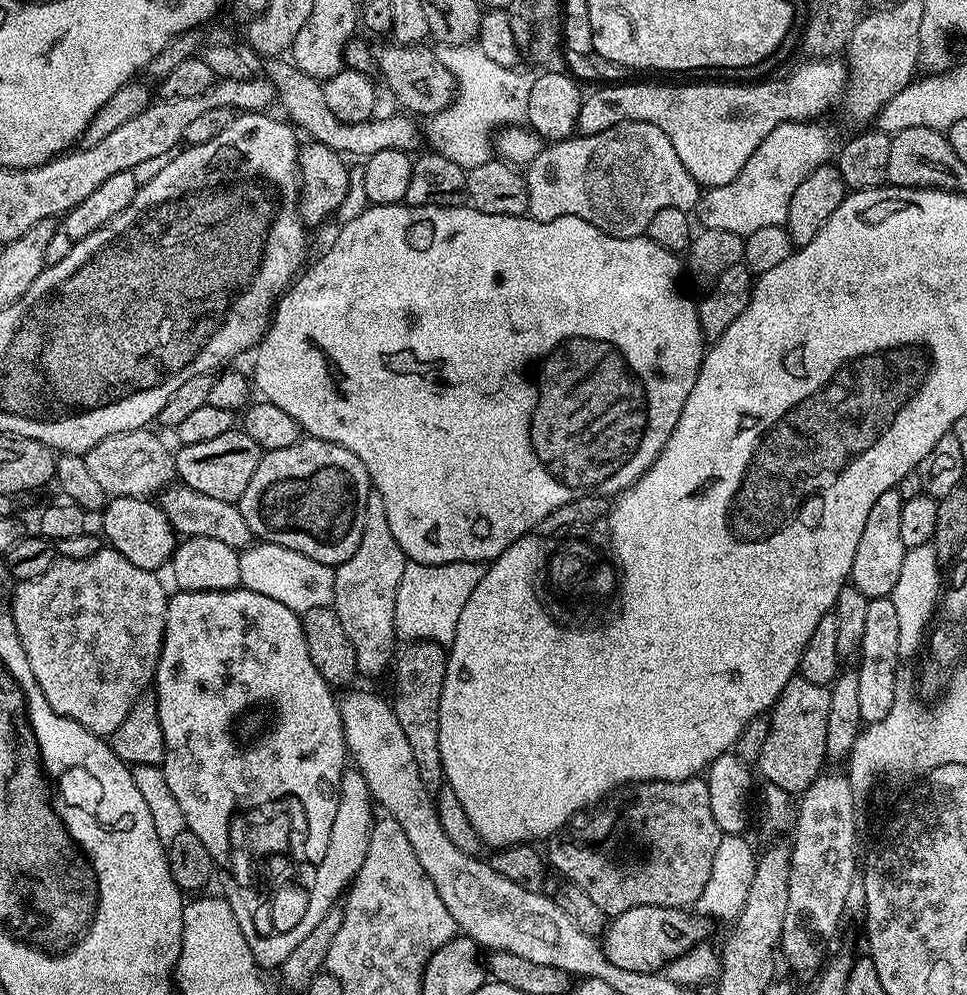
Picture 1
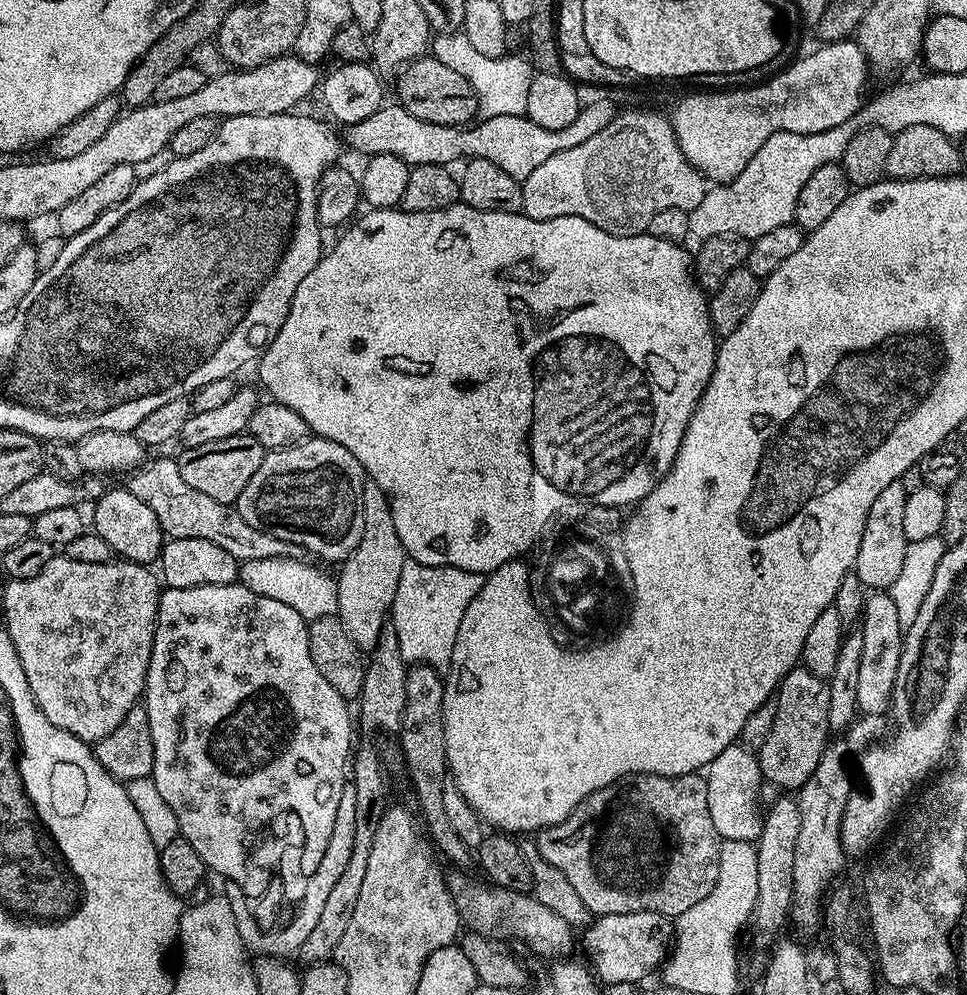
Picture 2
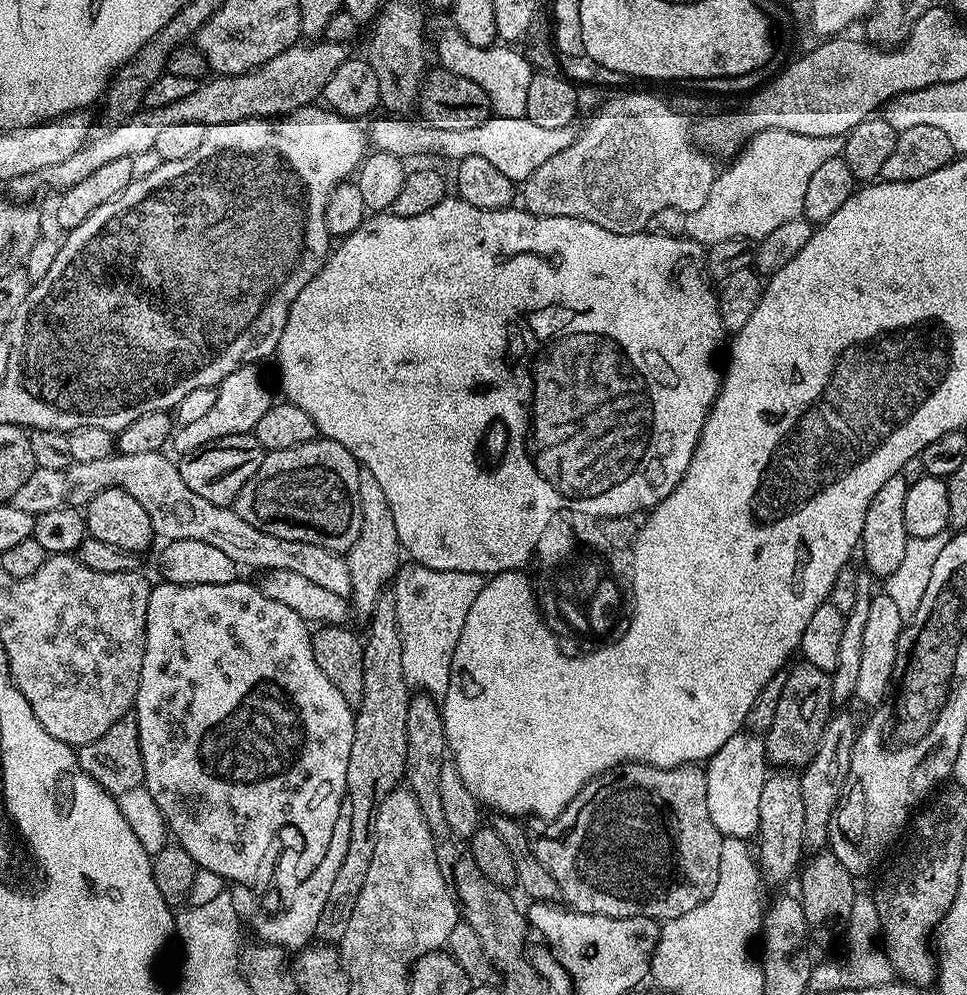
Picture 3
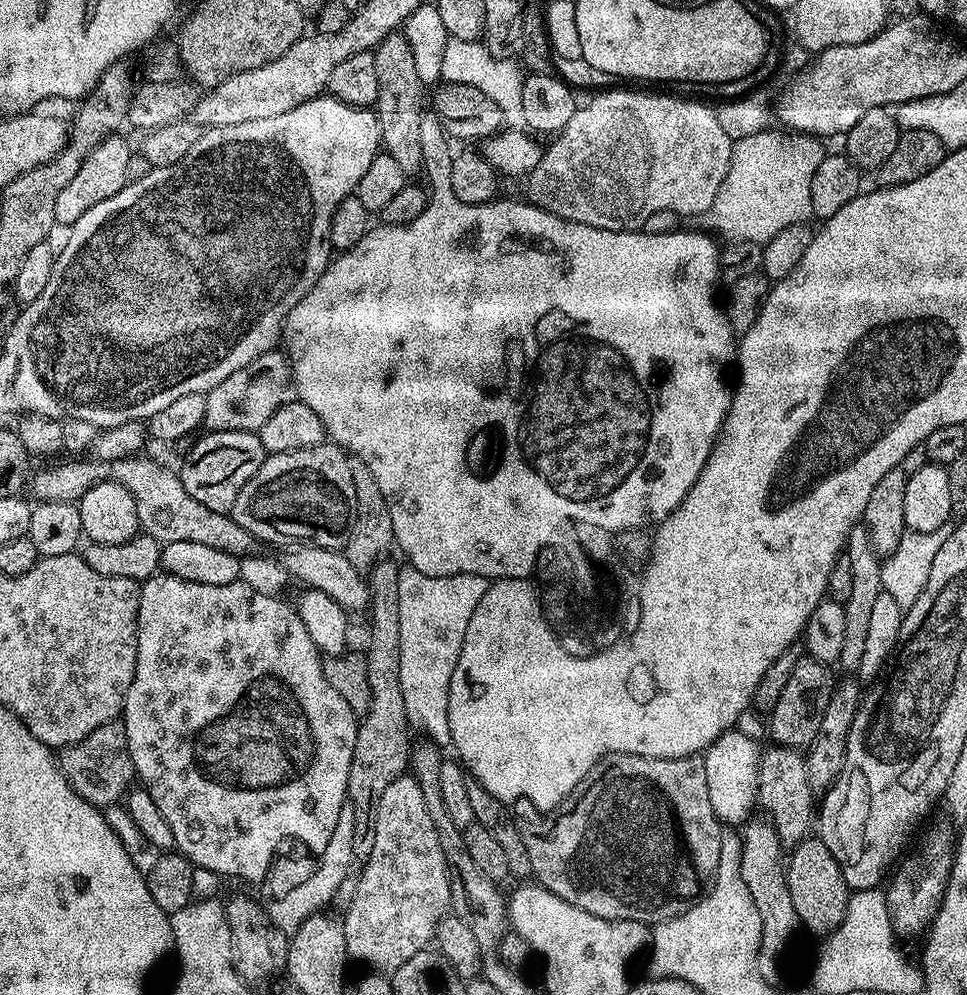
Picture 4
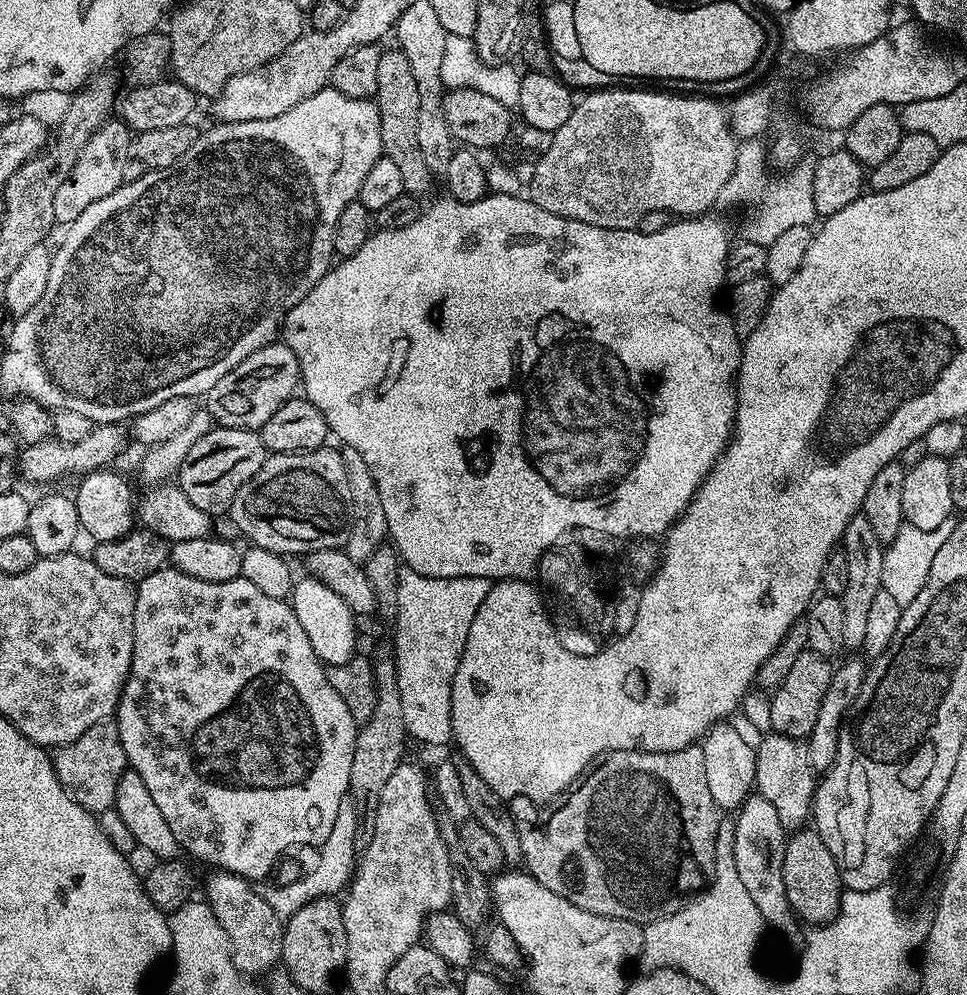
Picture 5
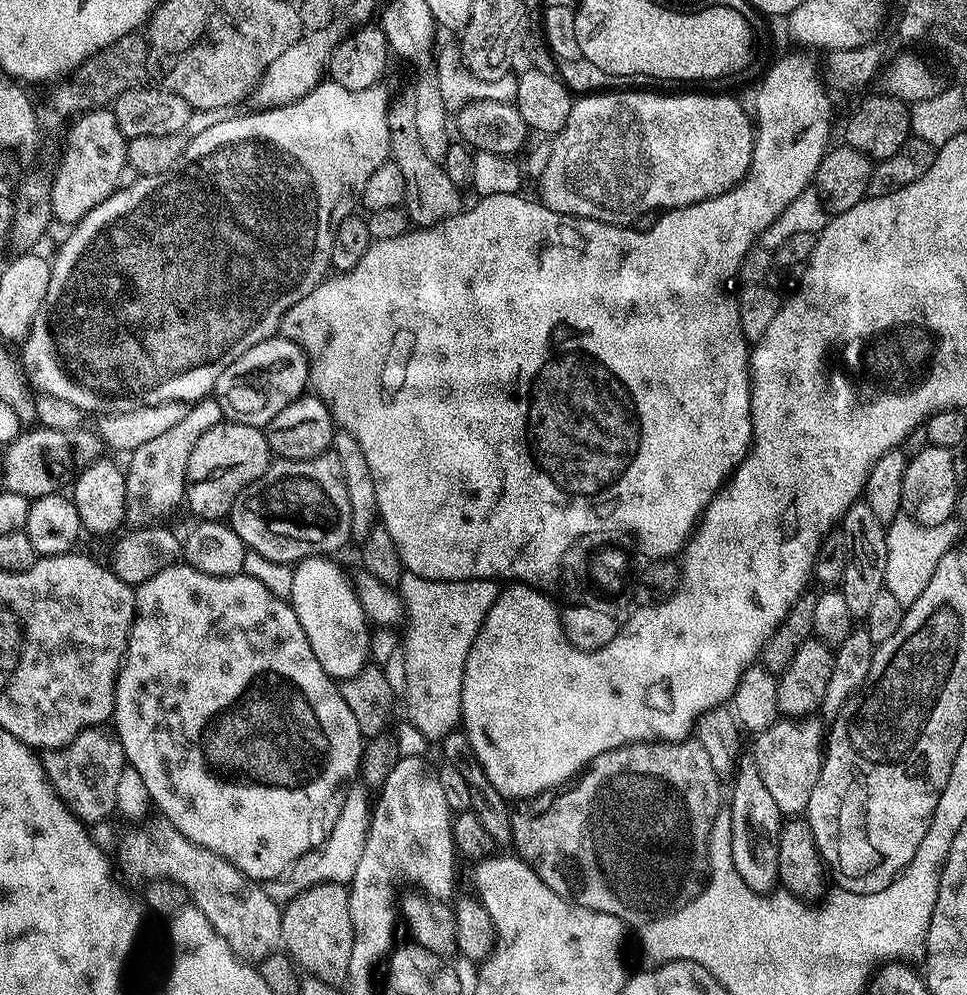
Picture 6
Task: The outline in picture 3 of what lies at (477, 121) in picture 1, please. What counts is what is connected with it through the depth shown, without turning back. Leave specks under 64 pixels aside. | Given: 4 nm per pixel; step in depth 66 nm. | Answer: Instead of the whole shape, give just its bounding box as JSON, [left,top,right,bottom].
[436,26,534,116]

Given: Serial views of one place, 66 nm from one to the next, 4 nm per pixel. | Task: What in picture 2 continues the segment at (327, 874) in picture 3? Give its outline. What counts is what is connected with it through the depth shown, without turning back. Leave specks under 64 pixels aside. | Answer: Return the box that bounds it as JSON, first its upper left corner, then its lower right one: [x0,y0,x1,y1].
[222,786,356,958]

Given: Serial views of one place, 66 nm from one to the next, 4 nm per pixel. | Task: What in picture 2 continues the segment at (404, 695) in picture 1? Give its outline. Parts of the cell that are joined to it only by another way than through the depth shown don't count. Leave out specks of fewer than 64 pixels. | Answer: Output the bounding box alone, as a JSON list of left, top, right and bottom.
[398,664,474,868]

